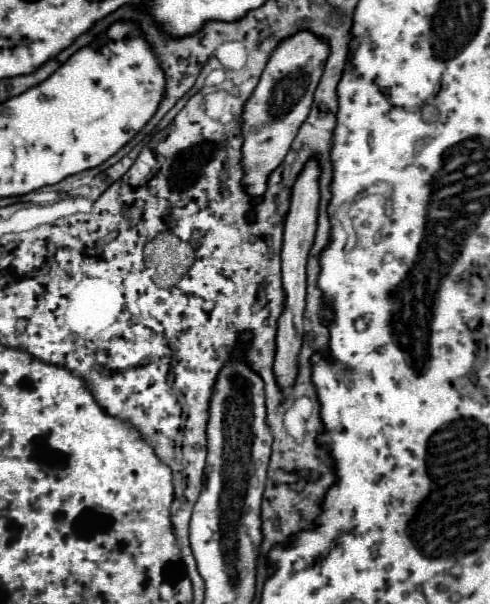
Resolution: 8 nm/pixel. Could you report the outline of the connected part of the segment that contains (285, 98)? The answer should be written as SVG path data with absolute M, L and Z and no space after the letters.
M299 30L297 34L285 38L271 54L261 80L245 104L243 116L243 168L245 168L245 190L257 200L265 192L265 180L277 164L285 158L297 130L305 122L313 92L323 76L325 62L329 58L329 42L311 30Z

